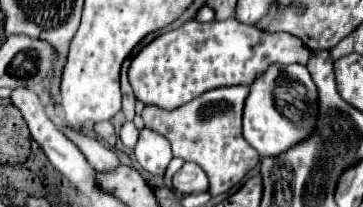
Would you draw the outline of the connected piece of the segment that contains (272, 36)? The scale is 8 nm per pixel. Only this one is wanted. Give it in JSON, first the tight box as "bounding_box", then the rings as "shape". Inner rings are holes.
{"bounding_box":[129,19,309,109],"shape":[[[235,19],[211,23],[189,21],[175,31],[155,37],[135,55],[129,67],[129,83],[135,97],[145,105],[175,109],[215,87],[249,85],[269,63],[305,65],[307,59],[309,49],[289,33],[267,33]]]}

